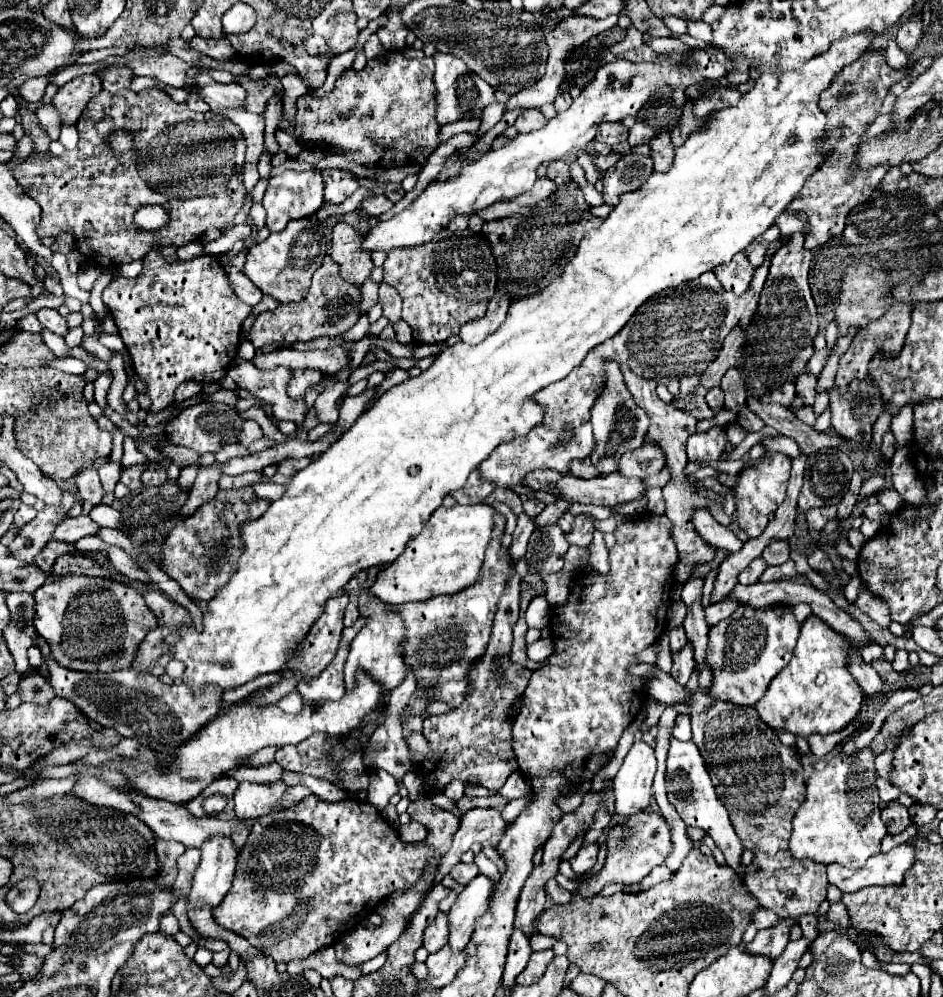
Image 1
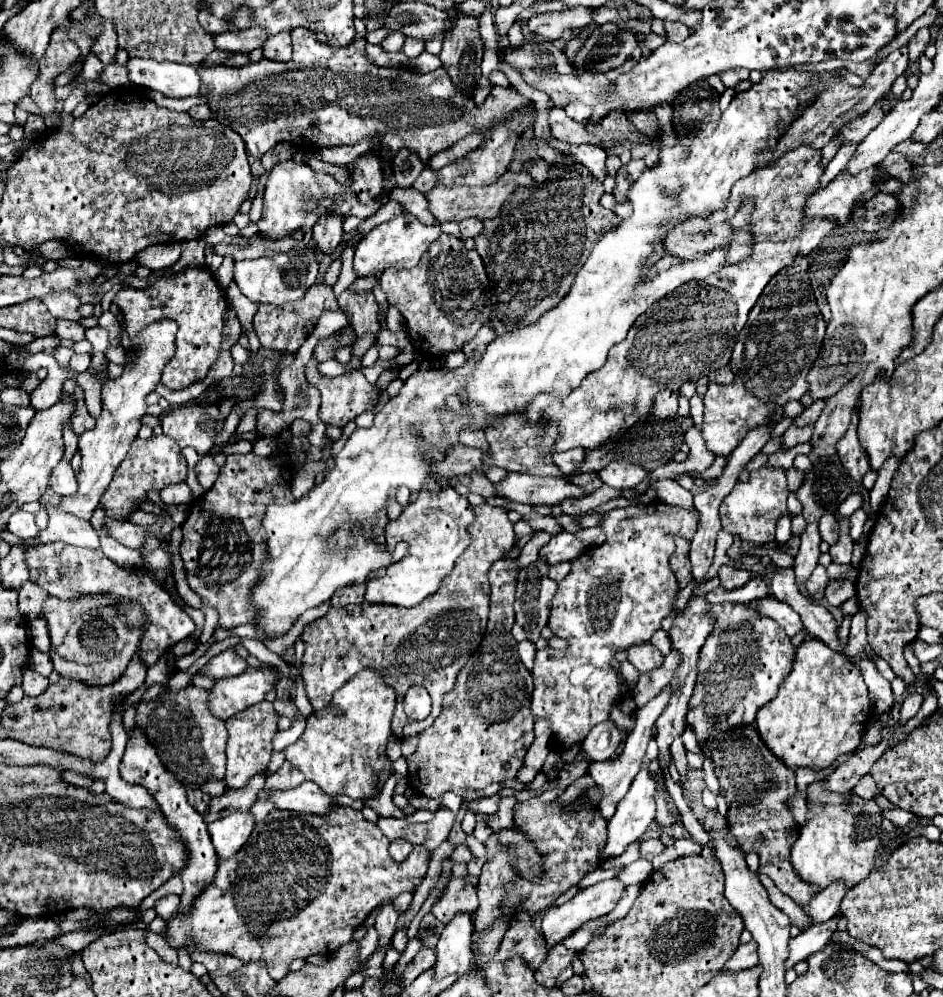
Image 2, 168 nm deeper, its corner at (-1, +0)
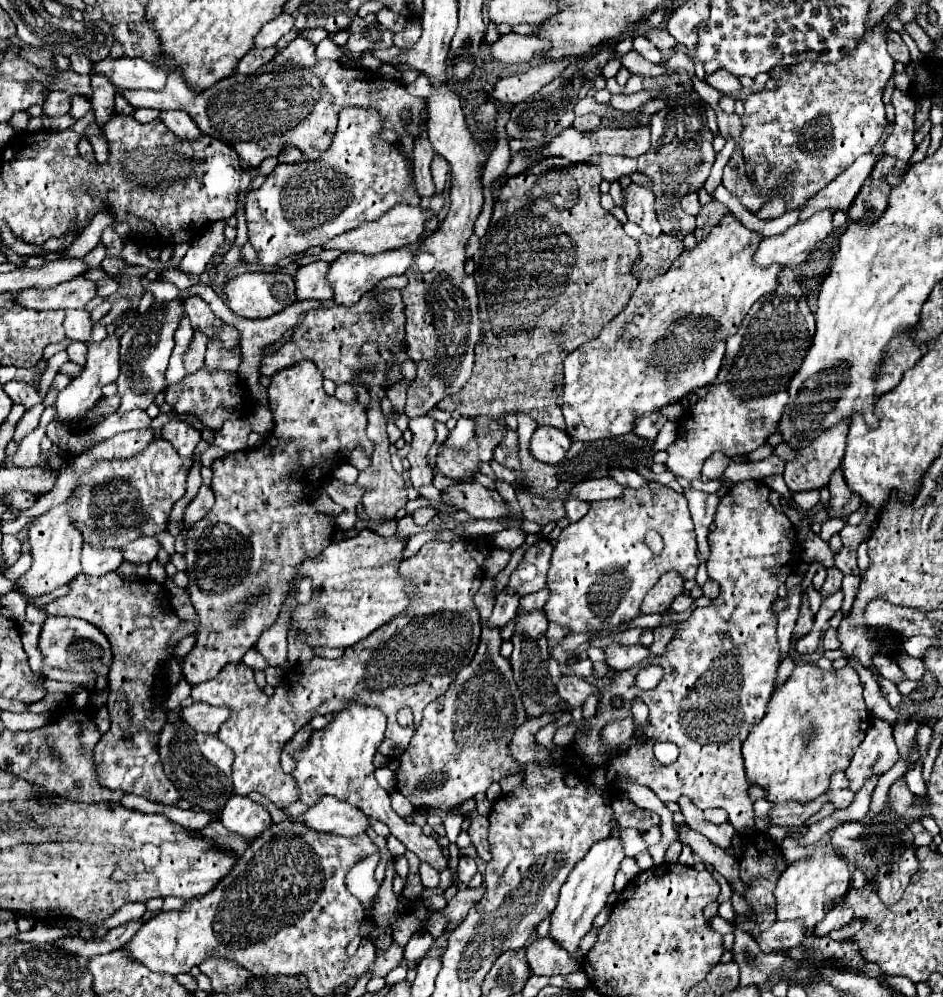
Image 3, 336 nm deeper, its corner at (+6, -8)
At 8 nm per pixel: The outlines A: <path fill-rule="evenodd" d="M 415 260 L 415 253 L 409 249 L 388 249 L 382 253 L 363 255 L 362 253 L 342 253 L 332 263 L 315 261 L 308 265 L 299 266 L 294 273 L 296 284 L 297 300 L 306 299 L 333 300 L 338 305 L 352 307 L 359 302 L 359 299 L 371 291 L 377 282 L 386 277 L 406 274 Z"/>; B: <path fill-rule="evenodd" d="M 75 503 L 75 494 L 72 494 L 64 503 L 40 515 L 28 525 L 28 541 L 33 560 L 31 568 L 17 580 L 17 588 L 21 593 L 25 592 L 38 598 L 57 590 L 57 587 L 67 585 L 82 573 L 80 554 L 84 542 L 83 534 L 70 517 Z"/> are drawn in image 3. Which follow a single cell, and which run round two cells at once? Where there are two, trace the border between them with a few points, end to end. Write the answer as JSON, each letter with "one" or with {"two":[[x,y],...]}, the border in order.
{"A":{"two":[[330,263],[326,278],[332,289],[333,297]]},"B":"one"}

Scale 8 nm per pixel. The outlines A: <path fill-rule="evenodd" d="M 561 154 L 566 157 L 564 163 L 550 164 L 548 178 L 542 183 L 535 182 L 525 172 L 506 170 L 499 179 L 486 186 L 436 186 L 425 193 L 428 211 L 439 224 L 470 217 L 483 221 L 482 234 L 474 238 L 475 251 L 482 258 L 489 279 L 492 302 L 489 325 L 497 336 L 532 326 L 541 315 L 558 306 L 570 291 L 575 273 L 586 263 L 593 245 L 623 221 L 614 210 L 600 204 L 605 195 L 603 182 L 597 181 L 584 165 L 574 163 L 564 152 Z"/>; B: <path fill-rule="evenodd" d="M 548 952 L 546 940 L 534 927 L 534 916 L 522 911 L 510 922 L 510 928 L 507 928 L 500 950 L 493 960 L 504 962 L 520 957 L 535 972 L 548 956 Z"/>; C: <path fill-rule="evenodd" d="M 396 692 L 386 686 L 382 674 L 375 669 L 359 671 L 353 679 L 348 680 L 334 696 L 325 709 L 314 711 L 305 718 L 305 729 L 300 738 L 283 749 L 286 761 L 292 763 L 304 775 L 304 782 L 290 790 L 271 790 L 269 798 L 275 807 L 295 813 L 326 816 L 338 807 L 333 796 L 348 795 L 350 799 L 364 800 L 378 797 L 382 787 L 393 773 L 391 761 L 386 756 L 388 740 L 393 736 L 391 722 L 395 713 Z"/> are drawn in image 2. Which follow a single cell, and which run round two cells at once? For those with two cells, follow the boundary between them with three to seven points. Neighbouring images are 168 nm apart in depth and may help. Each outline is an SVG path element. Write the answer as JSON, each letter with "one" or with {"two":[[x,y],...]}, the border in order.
{"A":{"two":[[535,182],[532,186],[521,185],[517,187],[501,206],[497,215],[483,221]]},"B":"one","C":{"two":[[304,780],[314,782],[332,796]]}}

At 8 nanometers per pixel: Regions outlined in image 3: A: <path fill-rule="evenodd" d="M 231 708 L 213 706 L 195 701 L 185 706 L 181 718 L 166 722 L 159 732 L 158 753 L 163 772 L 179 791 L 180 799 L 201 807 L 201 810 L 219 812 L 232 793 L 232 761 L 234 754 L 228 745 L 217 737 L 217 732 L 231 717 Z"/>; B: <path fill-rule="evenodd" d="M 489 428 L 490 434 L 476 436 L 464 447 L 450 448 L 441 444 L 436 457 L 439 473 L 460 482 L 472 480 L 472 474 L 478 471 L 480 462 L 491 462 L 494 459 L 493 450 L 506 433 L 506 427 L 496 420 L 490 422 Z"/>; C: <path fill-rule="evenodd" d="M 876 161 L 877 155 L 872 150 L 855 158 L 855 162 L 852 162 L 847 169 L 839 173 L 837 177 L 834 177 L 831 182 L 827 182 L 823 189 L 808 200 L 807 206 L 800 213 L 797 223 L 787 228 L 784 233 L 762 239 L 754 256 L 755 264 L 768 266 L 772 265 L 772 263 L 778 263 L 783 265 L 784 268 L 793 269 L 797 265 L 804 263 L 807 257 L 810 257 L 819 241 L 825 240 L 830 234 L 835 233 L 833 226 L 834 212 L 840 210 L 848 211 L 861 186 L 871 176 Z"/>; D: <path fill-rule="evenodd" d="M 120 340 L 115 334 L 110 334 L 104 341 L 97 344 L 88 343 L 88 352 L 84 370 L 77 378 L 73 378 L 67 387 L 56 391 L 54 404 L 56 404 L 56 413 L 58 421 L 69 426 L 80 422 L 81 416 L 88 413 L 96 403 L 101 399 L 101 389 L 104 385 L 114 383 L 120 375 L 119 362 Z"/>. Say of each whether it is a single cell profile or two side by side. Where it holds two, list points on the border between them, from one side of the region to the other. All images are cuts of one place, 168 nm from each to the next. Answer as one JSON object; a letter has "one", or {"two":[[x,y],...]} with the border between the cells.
{"A":{"two":[[181,718],[200,732],[215,734]]},"B":"one","C":{"two":[[834,211],[831,208],[822,208],[810,216],[799,220]]},"D":"one"}

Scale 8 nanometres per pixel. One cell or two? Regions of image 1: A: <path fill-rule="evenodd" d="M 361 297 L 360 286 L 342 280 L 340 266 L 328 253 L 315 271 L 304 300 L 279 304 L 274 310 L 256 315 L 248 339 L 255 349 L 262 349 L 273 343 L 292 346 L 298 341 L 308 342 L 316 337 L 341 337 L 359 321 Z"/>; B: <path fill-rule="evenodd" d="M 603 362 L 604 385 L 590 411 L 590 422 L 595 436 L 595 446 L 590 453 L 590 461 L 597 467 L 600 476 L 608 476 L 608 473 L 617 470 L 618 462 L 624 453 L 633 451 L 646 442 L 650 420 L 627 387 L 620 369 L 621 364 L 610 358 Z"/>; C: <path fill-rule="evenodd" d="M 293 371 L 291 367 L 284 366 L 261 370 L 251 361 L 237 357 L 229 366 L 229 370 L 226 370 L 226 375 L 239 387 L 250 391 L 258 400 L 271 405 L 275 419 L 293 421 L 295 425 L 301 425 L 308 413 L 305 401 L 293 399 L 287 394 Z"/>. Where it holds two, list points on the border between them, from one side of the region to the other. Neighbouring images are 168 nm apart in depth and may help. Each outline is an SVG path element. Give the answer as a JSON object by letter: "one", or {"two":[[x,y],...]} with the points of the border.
{"A":"one","B":"one","C":"one"}

